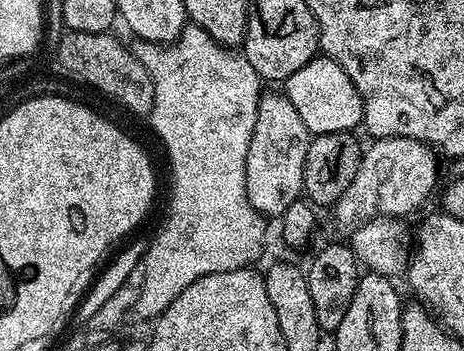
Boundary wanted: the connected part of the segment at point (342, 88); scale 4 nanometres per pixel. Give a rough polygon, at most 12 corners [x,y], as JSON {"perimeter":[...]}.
{"perimeter":[[335,60],[283,84],[310,135],[353,132],[363,100]]}

